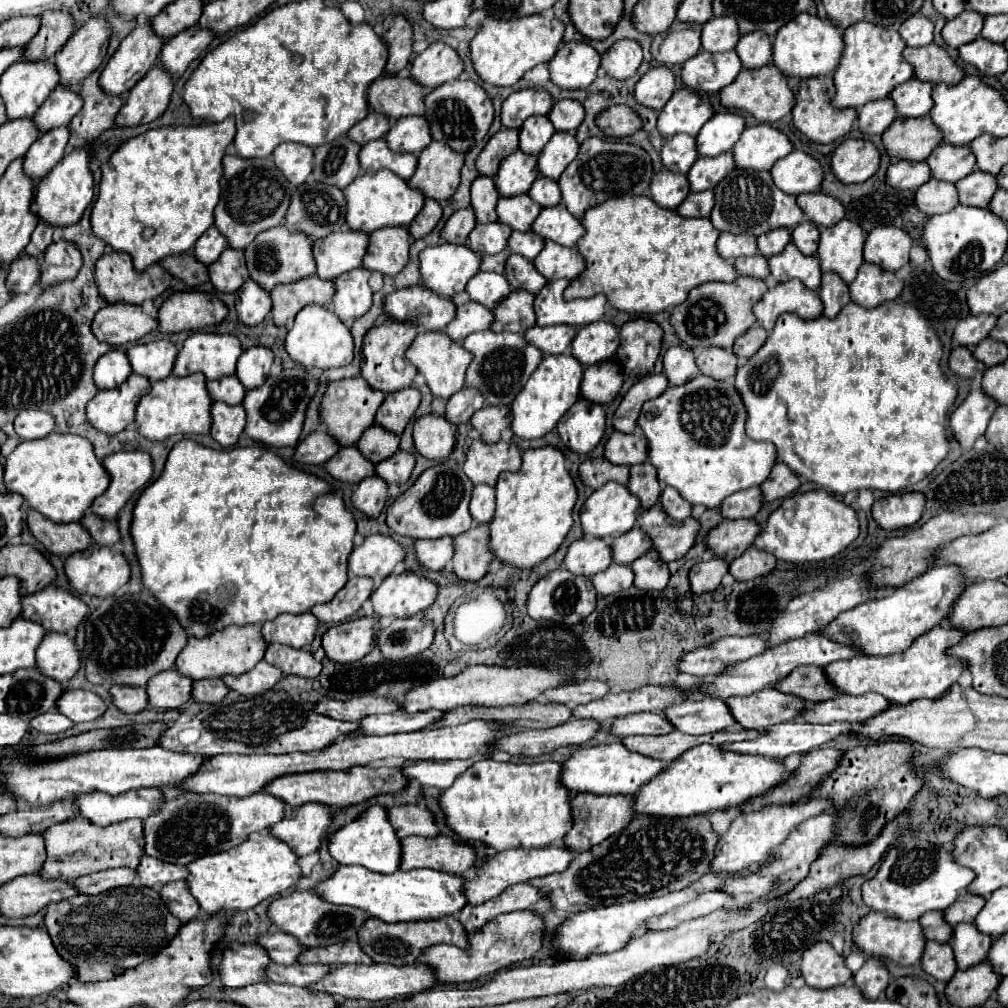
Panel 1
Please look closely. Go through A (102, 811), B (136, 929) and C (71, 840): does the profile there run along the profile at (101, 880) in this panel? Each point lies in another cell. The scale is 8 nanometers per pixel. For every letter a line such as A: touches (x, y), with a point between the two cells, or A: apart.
A: apart
B: touches (106, 891)
C: touches (104, 870)

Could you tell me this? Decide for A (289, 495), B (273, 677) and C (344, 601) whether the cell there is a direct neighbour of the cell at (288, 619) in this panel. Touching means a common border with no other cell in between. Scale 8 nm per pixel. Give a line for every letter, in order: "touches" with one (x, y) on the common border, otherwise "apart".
A: touches (286, 612)
B: apart
C: touches (315, 616)

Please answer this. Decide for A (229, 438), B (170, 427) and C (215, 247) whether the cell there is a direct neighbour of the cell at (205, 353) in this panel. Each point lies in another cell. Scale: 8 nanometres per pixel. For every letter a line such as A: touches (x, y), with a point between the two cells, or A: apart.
A: apart
B: touches (191, 374)
C: apart

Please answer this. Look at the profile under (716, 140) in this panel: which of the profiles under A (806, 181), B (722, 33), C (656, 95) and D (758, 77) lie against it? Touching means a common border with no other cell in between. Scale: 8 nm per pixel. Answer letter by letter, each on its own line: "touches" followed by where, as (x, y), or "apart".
A: apart
B: apart
C: apart
D: touches (734, 111)

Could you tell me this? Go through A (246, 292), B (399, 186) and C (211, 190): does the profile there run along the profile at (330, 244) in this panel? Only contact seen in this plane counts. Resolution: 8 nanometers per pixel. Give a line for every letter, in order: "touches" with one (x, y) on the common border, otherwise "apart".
A: apart
B: touches (358, 229)
C: apart

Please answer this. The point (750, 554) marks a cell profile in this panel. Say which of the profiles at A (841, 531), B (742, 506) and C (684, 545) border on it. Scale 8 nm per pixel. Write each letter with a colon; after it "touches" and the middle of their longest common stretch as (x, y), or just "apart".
A: touches (766, 551)
B: apart
C: apart

